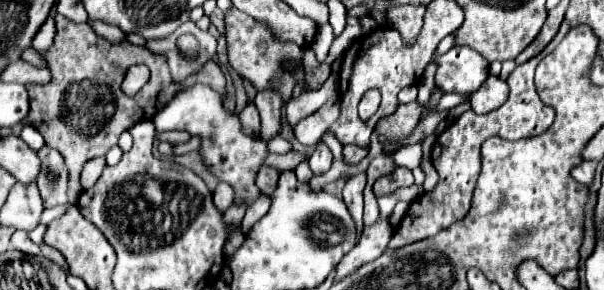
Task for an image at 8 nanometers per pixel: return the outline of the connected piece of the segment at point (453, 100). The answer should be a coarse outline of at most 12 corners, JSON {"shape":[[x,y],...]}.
{"shape":[[445,94],[431,110],[451,110],[469,102],[469,94]]}

